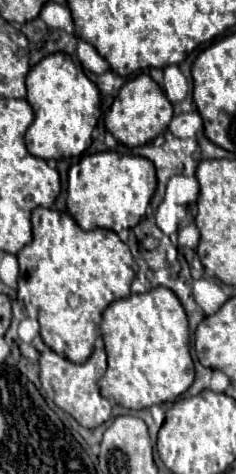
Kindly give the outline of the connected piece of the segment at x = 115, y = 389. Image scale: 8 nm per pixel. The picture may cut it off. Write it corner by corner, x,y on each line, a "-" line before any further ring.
164,286
152,288
144,294
130,294
126,298
114,300
104,312
99,325
100,332
108,354
108,370
100,378
100,394
116,404
142,410
154,404
174,402
180,394
184,394
194,382
194,364
190,356
190,330
186,312
176,298
176,294

